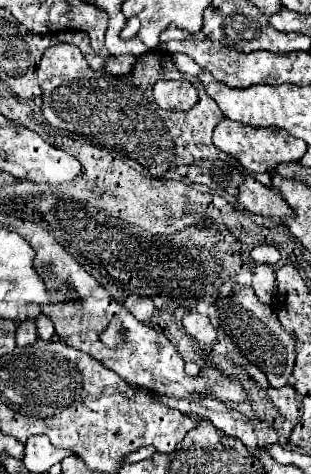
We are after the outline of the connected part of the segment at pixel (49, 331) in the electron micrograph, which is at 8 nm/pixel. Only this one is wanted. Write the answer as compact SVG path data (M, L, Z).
M41 314L37 320L37 330L39 330L39 338L43 338L43 340L49 340L49 338L53 338L53 334L55 334L55 326L53 326L53 322L45 316L45 314Z

